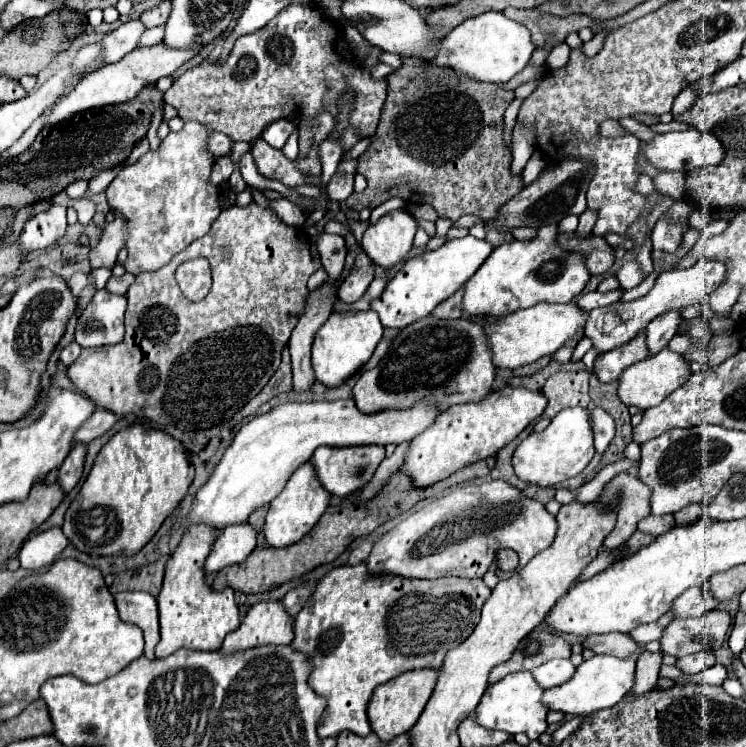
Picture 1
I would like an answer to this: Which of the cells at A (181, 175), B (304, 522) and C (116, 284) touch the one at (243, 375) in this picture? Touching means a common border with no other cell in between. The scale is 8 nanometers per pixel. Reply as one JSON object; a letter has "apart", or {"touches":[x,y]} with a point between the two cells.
{"A":{"touches":[183,249]},"B":"apart","C":{"touches":[130,286]}}

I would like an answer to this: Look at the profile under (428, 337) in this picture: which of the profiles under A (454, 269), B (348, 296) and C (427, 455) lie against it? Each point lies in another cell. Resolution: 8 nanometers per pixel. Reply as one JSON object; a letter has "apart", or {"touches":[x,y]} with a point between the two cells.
{"A":{"touches":[415,321]},"B":"apart","C":{"touches":[478,400]}}

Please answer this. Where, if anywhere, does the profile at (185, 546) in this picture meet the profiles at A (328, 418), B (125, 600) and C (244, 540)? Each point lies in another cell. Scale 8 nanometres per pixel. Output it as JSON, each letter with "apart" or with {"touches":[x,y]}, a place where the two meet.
{"A":{"touches":[202,525]},"B":{"touches":[159,626]},"C":{"touches":[210,552]}}

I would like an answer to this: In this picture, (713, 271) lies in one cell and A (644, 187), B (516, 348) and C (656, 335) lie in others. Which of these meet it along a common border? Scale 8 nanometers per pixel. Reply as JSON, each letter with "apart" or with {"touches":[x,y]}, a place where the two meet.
{"A":"apart","B":{"touches":[586,321]},"C":{"touches":[659,315]}}

